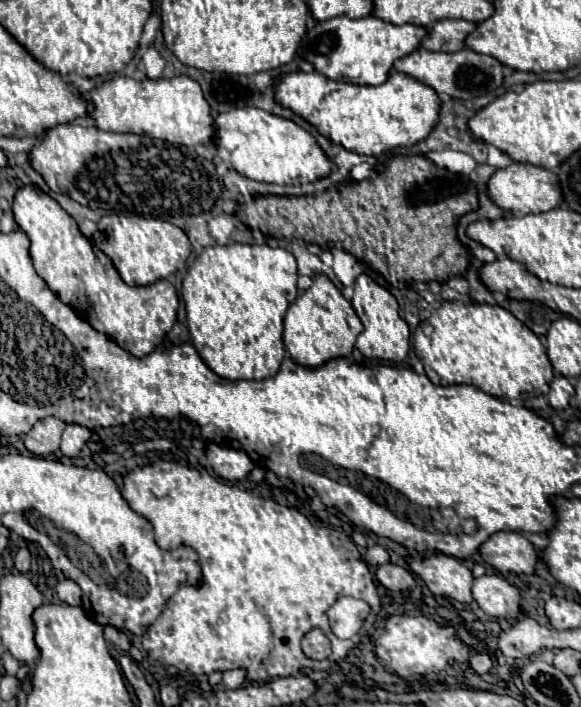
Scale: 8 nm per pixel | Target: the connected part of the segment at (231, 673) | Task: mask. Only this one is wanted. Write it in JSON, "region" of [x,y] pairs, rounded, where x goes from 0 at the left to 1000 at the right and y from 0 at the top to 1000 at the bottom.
{"region":[[[406,945],[406,948],[389,948],[382,967],[389,973],[413,973],[423,965],[423,948],[420,945]]]}

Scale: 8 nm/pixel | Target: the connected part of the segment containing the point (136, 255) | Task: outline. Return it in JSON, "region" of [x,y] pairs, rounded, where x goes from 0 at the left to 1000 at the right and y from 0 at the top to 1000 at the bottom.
{"region":[[[179,306],[169,314],[169,325],[162,328],[158,339],[193,365],[200,382],[220,405],[251,405],[320,379],[330,351],[324,334],[306,320],[248,306]]]}

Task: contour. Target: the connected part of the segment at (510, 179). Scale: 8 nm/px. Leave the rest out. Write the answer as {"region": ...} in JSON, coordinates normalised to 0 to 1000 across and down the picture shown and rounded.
{"region":[[[885,229],[881,235],[874,235],[867,240],[854,240],[840,257],[840,272],[843,272],[843,280],[861,294],[867,294],[888,306],[943,300],[943,297],[964,291],[971,283],[964,255],[954,243],[929,238],[929,235],[916,235],[916,232],[898,232],[898,229]]]}

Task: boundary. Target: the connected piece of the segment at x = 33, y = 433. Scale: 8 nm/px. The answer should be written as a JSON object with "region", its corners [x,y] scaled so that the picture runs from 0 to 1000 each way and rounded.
{"region":[[[93,588],[65,594],[41,620],[45,636],[62,642],[62,645],[79,645],[79,642],[100,639],[103,614],[110,605],[114,605],[114,600]]]}

